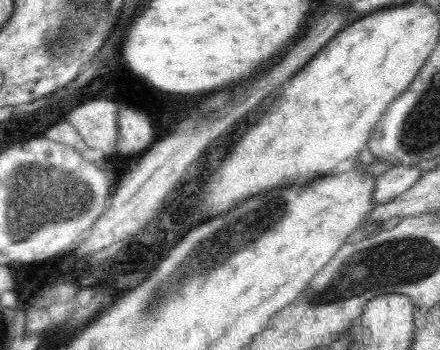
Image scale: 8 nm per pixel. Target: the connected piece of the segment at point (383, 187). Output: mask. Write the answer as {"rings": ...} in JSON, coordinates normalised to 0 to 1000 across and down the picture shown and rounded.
{"rings":[[[886,474],[852,509],[845,577],[855,586],[877,583],[916,549],[936,537],[939,526],[959,503],[948,474]]]}

